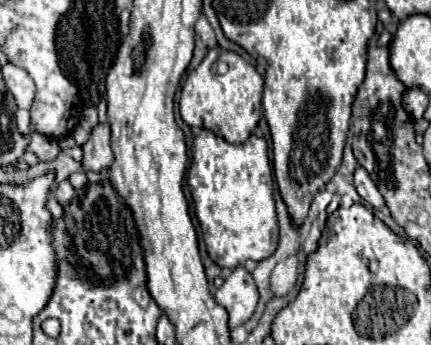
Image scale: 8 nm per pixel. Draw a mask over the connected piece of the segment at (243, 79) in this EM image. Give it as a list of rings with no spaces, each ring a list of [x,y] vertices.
[[[210,49],[202,63],[188,73],[180,93],[180,117],[190,127],[210,129],[230,143],[242,143],[254,131],[262,115],[264,79],[254,65],[234,51]]]

